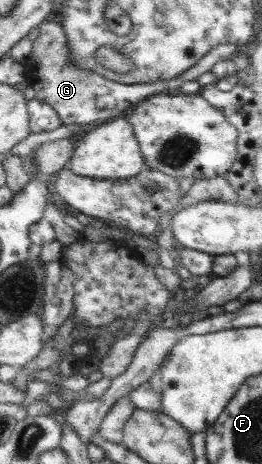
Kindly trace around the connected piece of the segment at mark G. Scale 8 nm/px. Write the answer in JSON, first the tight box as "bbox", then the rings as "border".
{"bbox":[27,20,238,126],"border":[[[46,20],[38,28],[39,36],[32,42],[31,54],[31,64],[36,72],[33,77],[27,79],[27,83],[36,92],[34,98],[44,100],[52,106],[63,125],[92,126],[93,122],[113,120],[119,117],[119,112],[132,108],[151,95],[159,95],[163,90],[173,90],[173,88],[181,87],[184,82],[196,80],[200,74],[209,71],[217,62],[232,59],[238,48],[233,44],[221,44],[207,52],[205,57],[189,70],[170,81],[128,85],[109,80],[92,70],[78,68],[73,63],[69,41],[65,37],[61,24]]]}

